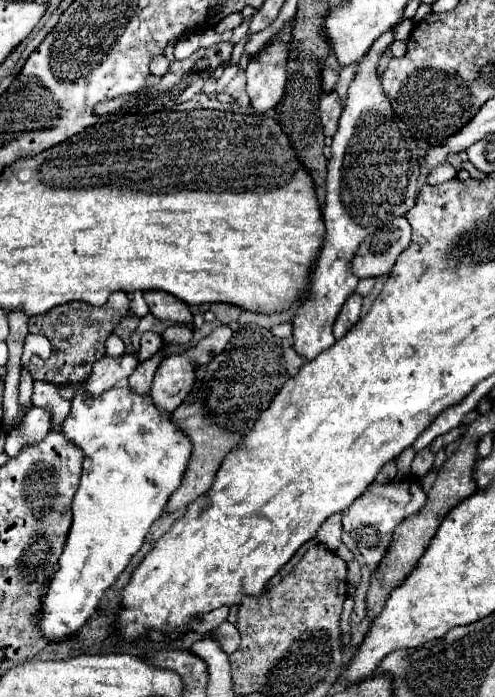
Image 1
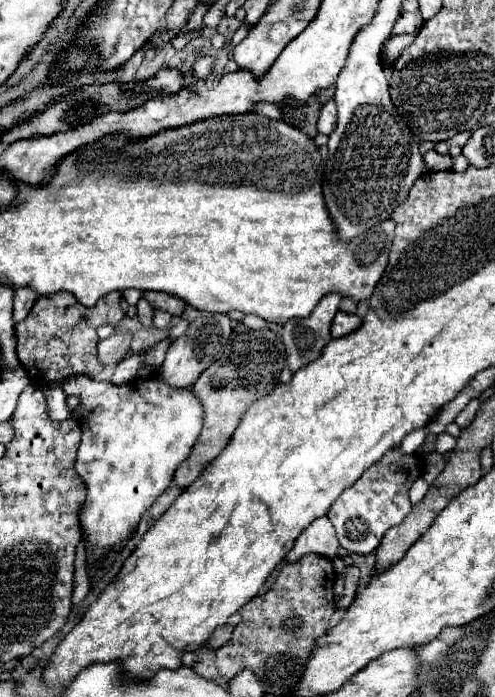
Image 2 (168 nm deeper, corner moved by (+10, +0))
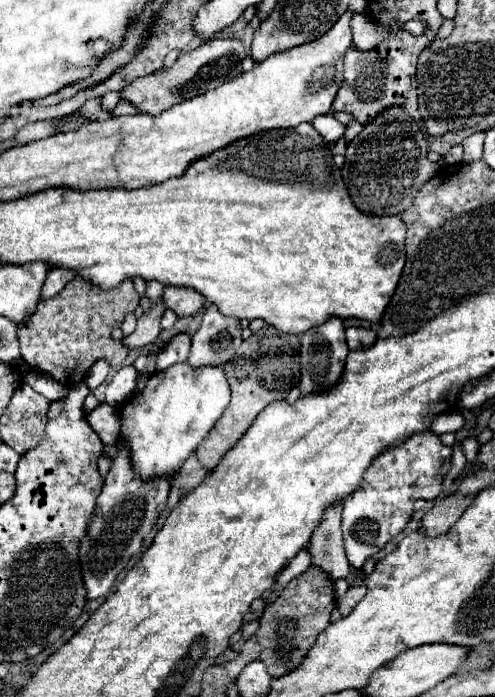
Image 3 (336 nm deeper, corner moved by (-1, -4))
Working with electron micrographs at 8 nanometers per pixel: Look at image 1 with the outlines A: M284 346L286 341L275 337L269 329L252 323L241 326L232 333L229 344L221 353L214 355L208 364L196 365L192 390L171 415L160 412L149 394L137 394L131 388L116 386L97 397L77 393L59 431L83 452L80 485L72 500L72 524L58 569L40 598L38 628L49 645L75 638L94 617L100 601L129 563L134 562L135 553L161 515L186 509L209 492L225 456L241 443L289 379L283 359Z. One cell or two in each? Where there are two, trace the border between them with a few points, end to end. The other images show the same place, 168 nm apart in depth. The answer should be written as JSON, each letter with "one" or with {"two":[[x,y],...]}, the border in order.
{"A":{"two":[[171,415],[171,421],[191,442],[191,449],[180,482],[168,496],[164,514]]}}

